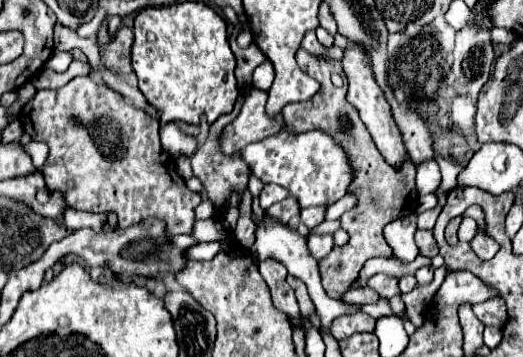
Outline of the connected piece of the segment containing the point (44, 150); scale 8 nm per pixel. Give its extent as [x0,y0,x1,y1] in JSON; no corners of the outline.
[23,141,49,170]

